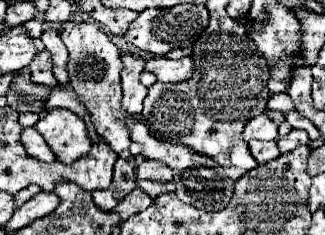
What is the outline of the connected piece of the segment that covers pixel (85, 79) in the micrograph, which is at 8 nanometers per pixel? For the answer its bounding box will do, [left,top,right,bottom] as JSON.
[60,22,132,152]

